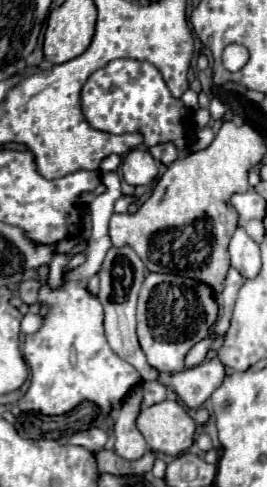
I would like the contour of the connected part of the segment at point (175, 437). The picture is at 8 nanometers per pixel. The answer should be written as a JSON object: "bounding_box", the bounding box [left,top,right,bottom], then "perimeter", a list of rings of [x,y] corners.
{"bounding_box":[136,401,196,457],"perimeter":[[[178,401],[144,407],[136,423],[152,451],[178,457],[194,443],[196,423]]]}

